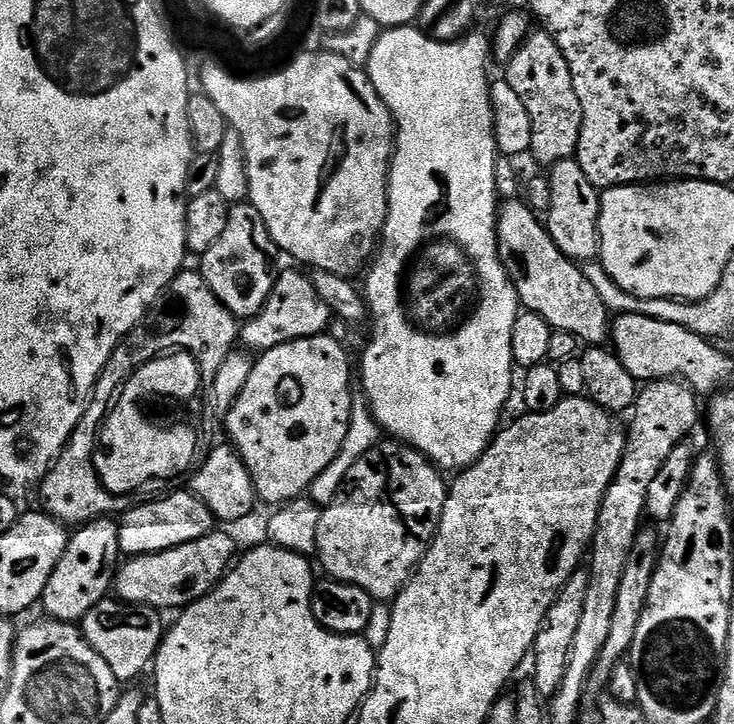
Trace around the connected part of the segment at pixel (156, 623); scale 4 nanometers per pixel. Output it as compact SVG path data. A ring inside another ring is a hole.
M116 598L98 602L82 621L86 642L110 666L114 678L121 682L136 680L144 671L153 667L156 652L164 641L166 624L160 621L161 613L155 608L125 604Z

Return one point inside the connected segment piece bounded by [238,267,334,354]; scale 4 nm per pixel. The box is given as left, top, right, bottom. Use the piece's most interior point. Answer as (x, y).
(294, 310)

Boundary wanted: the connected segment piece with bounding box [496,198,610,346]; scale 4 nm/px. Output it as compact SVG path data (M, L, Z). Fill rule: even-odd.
M523 199L508 200L499 205L496 218L496 245L500 251L500 260L516 287L516 293L521 305L527 311L546 318L546 322L554 330L566 330L576 336L577 341L584 346L604 346L610 340L610 313L607 306L598 298L598 290L590 286L584 277L584 269L577 261L567 260L560 253L558 246L550 238L545 221L532 211Z

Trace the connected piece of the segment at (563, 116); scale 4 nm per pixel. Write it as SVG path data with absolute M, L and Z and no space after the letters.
M533 31L506 64L506 69L511 88L526 102L526 110L530 110L530 156L545 166L573 159L580 141L580 103L574 94L570 66L558 42L546 31Z

